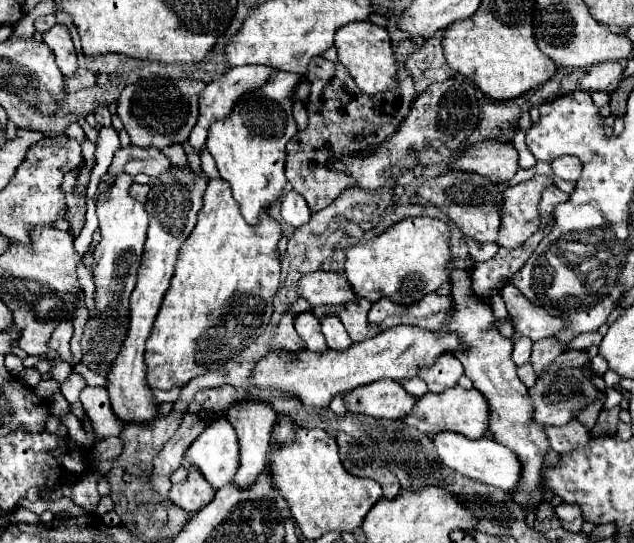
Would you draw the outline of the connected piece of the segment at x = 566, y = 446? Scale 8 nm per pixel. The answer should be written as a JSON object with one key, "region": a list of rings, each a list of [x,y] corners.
{"region":[[[575,419],[575,423],[567,423],[563,427],[545,427],[549,435],[551,449],[557,453],[567,453],[575,447],[583,447],[589,441],[589,429]]]}

